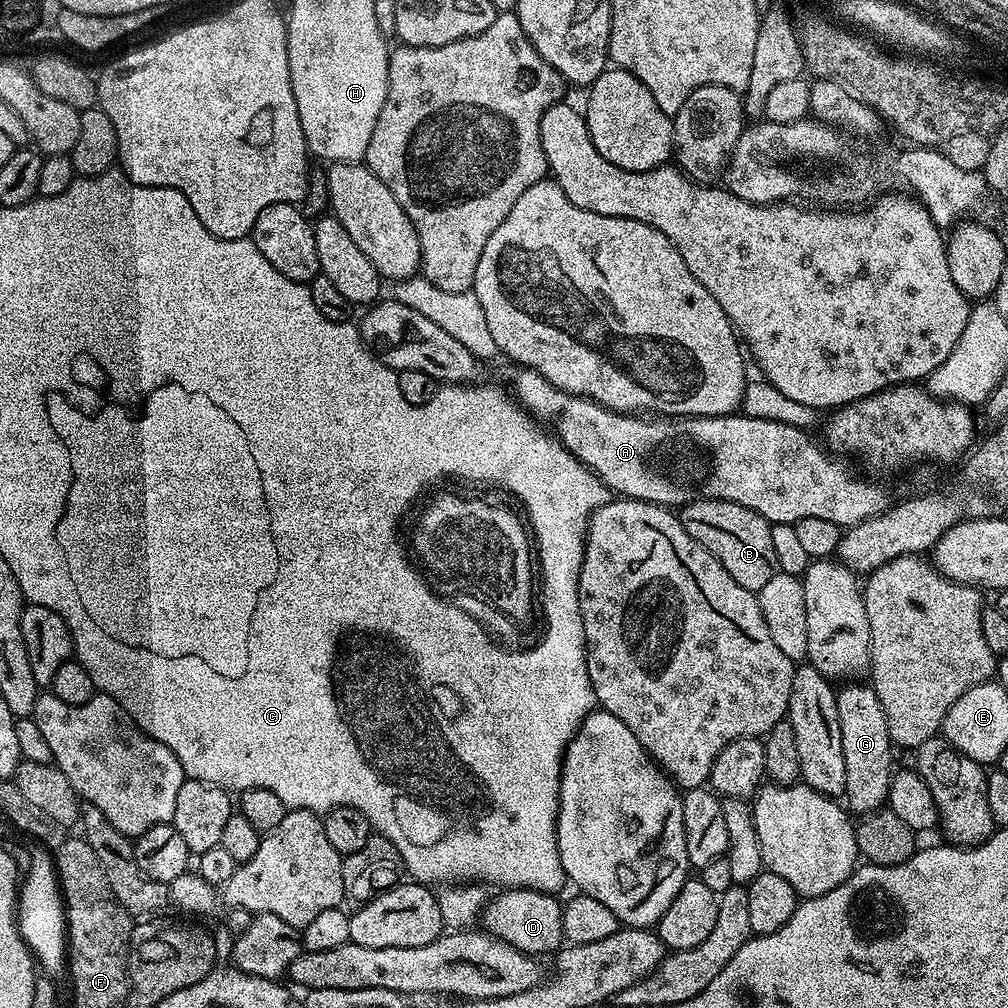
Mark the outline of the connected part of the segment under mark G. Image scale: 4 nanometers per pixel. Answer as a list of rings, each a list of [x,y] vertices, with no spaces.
[[[864,682],[845,683],[841,687],[845,688],[836,692],[838,730],[842,730],[842,758],[846,762],[846,808],[857,817],[867,816],[868,813],[885,807],[894,775],[894,745],[886,714],[882,710],[882,702],[878,702],[878,694],[874,689],[867,683],[860,683]]]

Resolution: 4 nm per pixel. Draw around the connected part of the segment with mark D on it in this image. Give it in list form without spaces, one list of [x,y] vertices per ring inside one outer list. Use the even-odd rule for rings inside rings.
[[[509,887],[507,890],[501,891],[504,892],[501,896],[493,895],[491,899],[489,899],[488,903],[485,904],[484,910],[482,913],[482,928],[483,931],[487,932],[490,936],[499,936],[502,942],[506,942],[510,946],[514,946],[518,950],[522,950],[523,952],[528,953],[529,956],[535,956],[537,958],[544,958],[544,955],[549,952],[549,954],[555,954],[560,951],[562,945],[565,943],[564,939],[564,927],[562,926],[562,914],[564,913],[564,909],[562,907],[561,901],[556,901],[557,897],[553,895],[551,892],[539,892],[538,890],[534,890],[533,888],[511,888]]]

